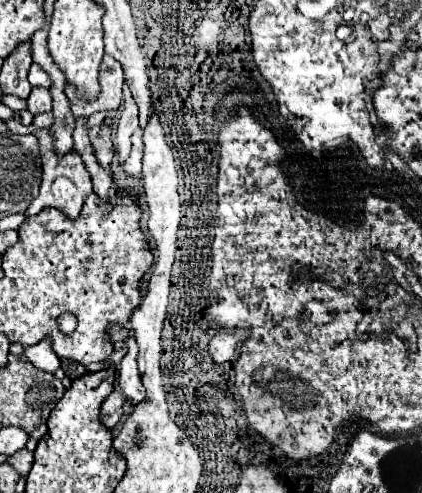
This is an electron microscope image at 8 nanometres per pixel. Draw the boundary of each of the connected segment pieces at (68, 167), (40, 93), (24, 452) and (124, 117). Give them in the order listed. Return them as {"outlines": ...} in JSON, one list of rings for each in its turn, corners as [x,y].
{"outlines":[[[[29,125],[27,127],[27,133],[35,135],[39,139],[39,147],[41,147],[41,161],[43,161],[43,179],[41,179],[41,193],[39,197],[33,199],[33,203],[27,207],[25,211],[25,217],[31,217],[31,215],[37,215],[43,207],[55,207],[59,209],[61,213],[65,213],[69,219],[77,219],[79,215],[79,209],[83,207],[83,201],[85,197],[91,193],[91,175],[81,159],[81,155],[71,149],[69,153],[65,155],[57,155],[55,149],[53,149],[53,135],[49,129],[39,129],[39,127],[33,127]]],[[[33,87],[33,91],[31,91],[27,103],[29,103],[29,111],[31,111],[33,115],[51,111],[51,93],[49,93],[49,89]]],[[[21,449],[21,451],[17,451],[15,455],[9,457],[9,463],[11,463],[23,477],[27,477],[29,471],[31,471],[31,465],[33,465],[33,453],[31,453],[29,449]]],[[[127,93],[125,99],[123,99],[123,105],[119,109],[119,125],[117,125],[117,131],[115,131],[115,143],[117,143],[121,165],[125,163],[125,159],[129,157],[129,151],[131,151],[129,137],[139,127],[139,117],[137,115],[139,115],[137,105],[135,105],[131,93]]]]}

